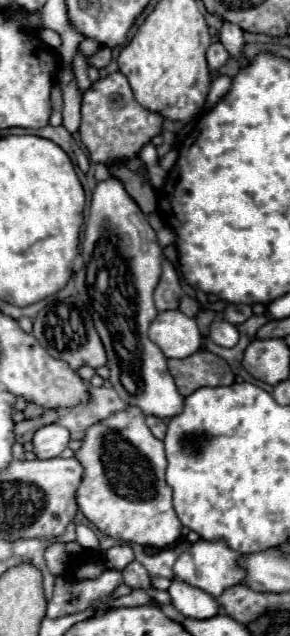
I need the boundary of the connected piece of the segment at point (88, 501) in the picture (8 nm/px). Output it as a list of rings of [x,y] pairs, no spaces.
[[[128,407],[126,411],[114,413],[112,417],[92,425],[86,431],[84,445],[76,453],[76,459],[84,467],[84,479],[78,487],[76,501],[82,509],[82,513],[108,537],[120,539],[120,541],[134,541],[140,545],[152,545],[152,547],[172,547],[174,541],[182,535],[182,523],[172,507],[172,489],[164,479],[166,471],[166,455],[164,455],[164,443],[158,441],[146,421],[144,413],[138,407]]]

